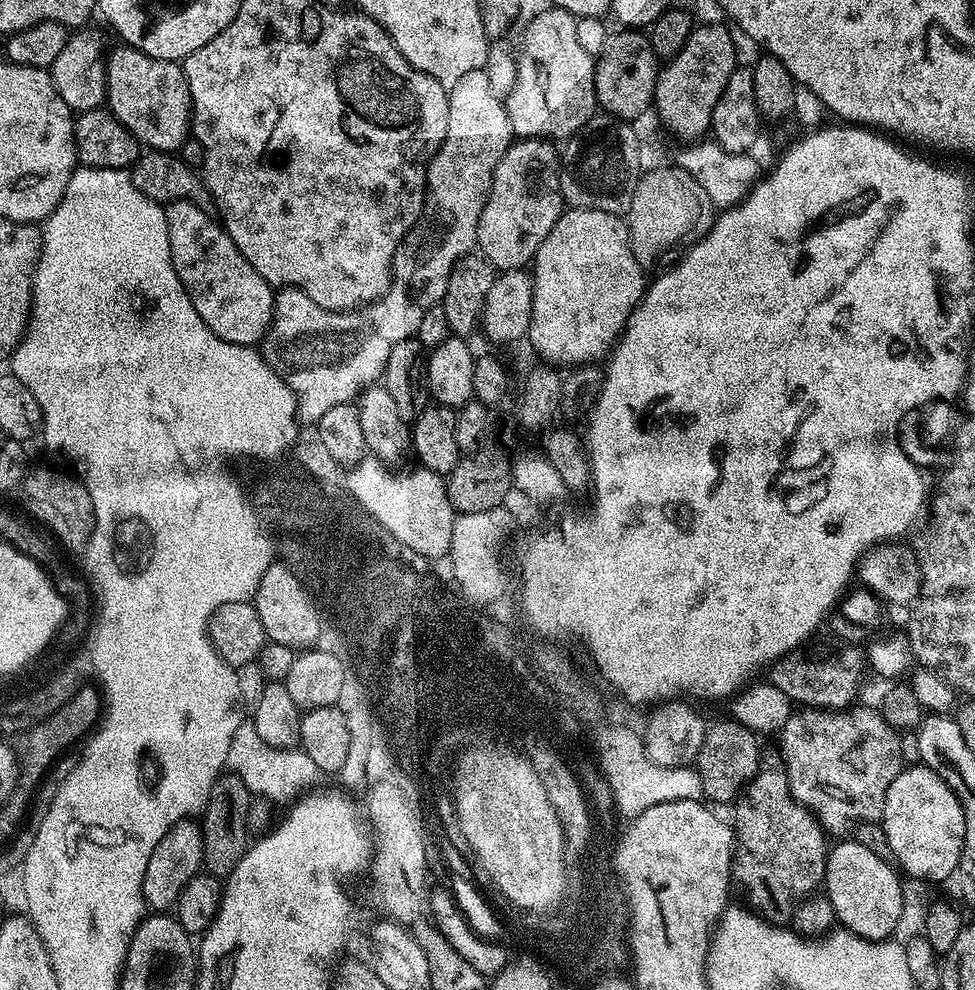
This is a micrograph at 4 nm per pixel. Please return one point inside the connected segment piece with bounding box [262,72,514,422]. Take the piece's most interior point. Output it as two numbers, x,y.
327,358

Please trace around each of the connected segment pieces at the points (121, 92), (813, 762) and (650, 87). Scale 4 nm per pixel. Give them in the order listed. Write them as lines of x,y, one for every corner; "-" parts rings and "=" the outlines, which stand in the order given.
119,46
112,53
107,53
106,56
106,104
110,111
115,114
117,118
122,121
129,130
133,132
136,139
140,141
141,145
147,146
149,149
157,152
170,152
175,153
180,145
190,136
190,113
192,110
192,99
190,98
190,90
188,83
184,77
183,67
174,60
159,60
158,58
150,58
146,54
142,54
137,48
130,48
127,46
=
853,706
847,710
796,710
782,729
782,736
785,760
783,763
786,765
792,797
803,808
815,814
825,833
844,838
861,822
879,821
883,817
886,790
890,790
890,782
894,782
894,778
898,778
898,774
904,771
906,761
904,752
900,749
901,733
890,727
879,711
866,714
866,706
=
620,30
613,35
608,44
600,51
596,60
596,102
607,115
619,116
629,122
635,121
635,116
640,116
644,111
651,109
656,95
656,78
658,75
658,57
652,49
647,35
640,30

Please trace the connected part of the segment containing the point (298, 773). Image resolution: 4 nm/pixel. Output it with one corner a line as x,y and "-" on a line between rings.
250,722
242,723
238,730
231,736
230,750
227,752
227,769
236,776
242,778
243,784
248,788
249,793
256,795
262,792
264,795
274,798
276,796
301,795
316,778
318,769
314,766
310,756
301,748
274,748
266,745
262,738
258,737
258,732

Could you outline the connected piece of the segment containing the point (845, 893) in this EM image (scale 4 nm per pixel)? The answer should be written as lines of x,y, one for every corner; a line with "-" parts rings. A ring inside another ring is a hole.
844,838
831,845
822,888
843,927
867,940
887,940
904,916
904,888
899,875
891,863
882,861
855,838

